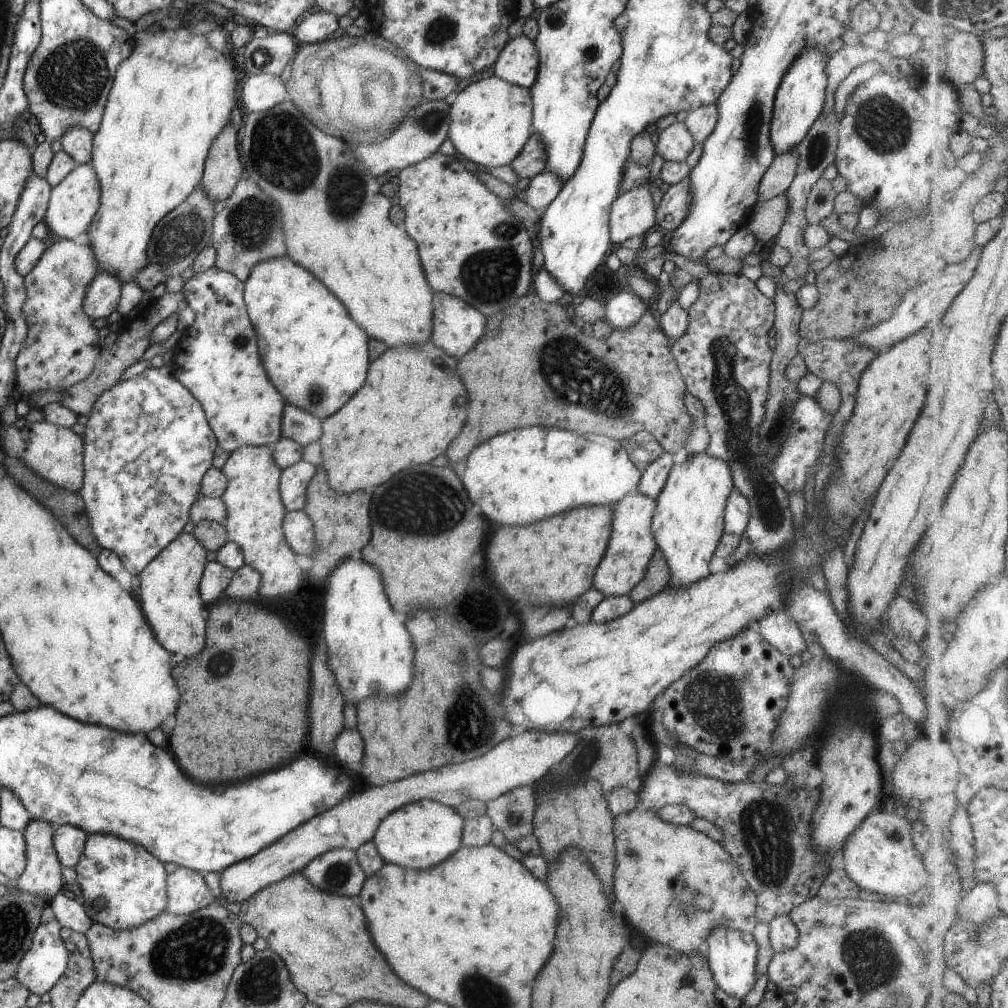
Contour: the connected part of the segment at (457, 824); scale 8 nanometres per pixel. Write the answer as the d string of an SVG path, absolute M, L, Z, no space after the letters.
M428 799L417 800L387 814L378 825L373 841L385 863L424 870L444 862L462 847L464 821L455 807Z

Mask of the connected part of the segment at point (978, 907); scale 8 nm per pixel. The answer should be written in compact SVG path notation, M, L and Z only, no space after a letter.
M992 883L976 885L975 889L964 894L959 906L960 916L983 925L1002 912L998 889Z

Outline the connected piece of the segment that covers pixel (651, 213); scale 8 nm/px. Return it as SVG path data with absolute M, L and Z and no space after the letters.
M648 183L630 187L620 194L610 209L610 236L613 248L633 236L644 237L650 227L656 227L657 194L650 192Z

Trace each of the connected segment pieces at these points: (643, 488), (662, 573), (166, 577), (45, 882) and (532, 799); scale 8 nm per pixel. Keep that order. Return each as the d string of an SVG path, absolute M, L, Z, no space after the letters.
M662 453L643 470L637 488L638 493L642 493L655 501L657 500L673 467L672 455L672 453Z
M660 549L654 551L653 557L650 559L646 574L642 580L630 591L628 595L637 605L639 602L645 601L661 590L667 588L670 582L669 564L667 563L664 553Z
M182 533L139 574L141 609L159 643L172 654L191 657L205 646L207 621L202 611L207 606L201 599L200 581L208 562L206 552L193 533Z
M30 819L30 822L23 831L27 846L27 863L24 872L17 878L15 887L22 894L25 892L32 896L43 896L48 903L65 886L65 880L62 876L63 866L60 864L53 843L55 830L56 826L53 826L51 822L46 822L42 819Z
M533 785L517 786L507 790L498 798L486 802L487 812L496 829L501 830L506 842L515 844L516 840L533 833L533 814L536 806L536 792Z

